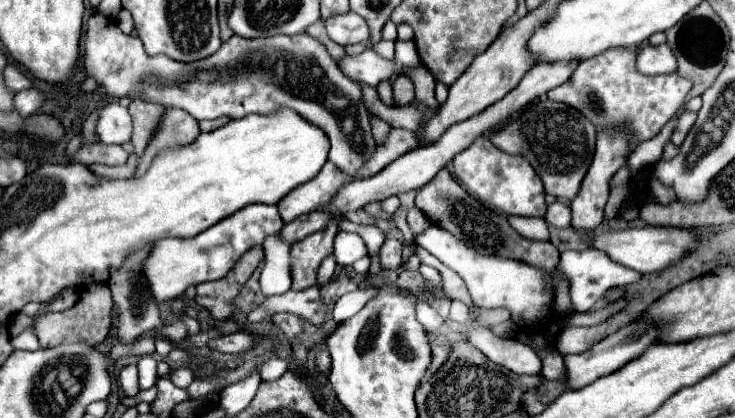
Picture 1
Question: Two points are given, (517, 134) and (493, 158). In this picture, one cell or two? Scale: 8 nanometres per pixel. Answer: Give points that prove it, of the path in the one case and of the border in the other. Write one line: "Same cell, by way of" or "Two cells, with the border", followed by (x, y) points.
Two cells, with the border (490, 135), (491, 142), (500, 151), (510, 155), (519, 155), (528, 160), (528, 163), (532, 165), (540, 176), (545, 194)

